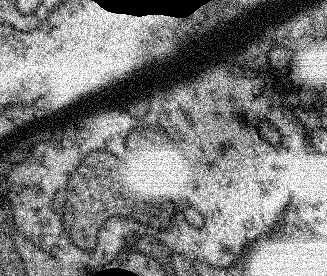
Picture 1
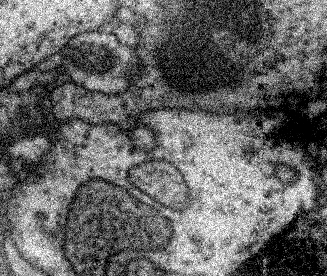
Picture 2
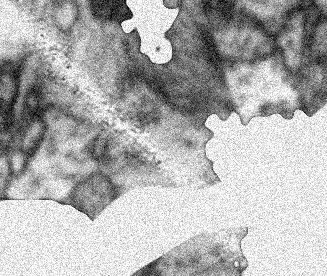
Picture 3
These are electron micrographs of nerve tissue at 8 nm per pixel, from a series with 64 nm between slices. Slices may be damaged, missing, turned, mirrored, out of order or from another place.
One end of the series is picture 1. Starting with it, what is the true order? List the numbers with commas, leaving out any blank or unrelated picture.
1, 2, 3

